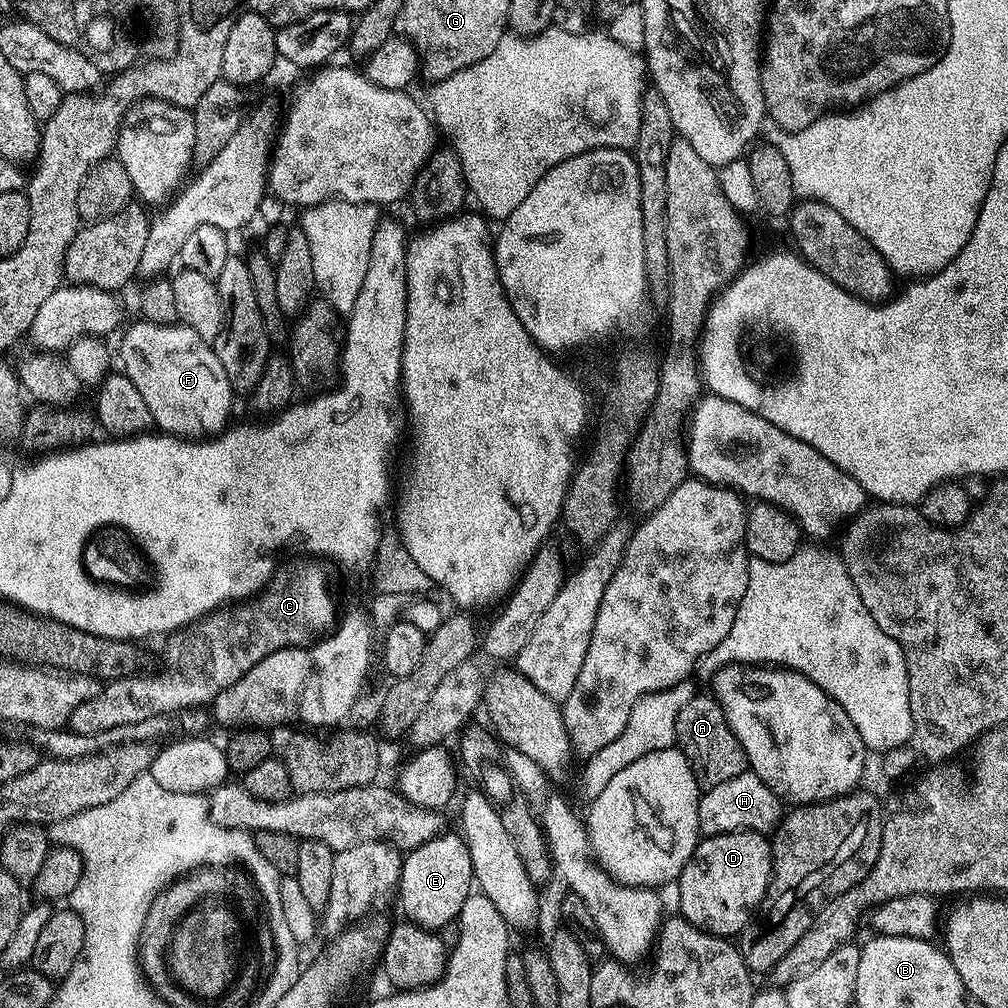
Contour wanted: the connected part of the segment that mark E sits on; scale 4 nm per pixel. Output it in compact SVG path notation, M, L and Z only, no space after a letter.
M441 834L428 840L426 843L409 851L402 860L402 879L398 885L400 892L400 904L411 923L417 924L420 928L439 930L447 924L453 923L459 917L466 898L473 895L474 877L472 874L472 859L468 849L467 839L463 835L447 836Z

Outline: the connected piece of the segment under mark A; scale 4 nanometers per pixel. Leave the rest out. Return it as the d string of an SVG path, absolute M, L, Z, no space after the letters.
M698 694L690 698L686 706L682 706L682 714L678 714L676 744L690 762L701 789L722 786L722 782L730 782L730 778L742 774L748 768L746 754L738 738L734 738L734 730L730 730L722 706L708 694Z

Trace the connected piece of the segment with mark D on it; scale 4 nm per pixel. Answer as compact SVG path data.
M719 832L716 836L704 836L692 851L692 856L684 863L680 871L679 915L689 924L701 928L704 932L713 932L715 936L736 938L736 935L748 924L752 911L763 905L768 884L772 880L772 842L762 832Z

